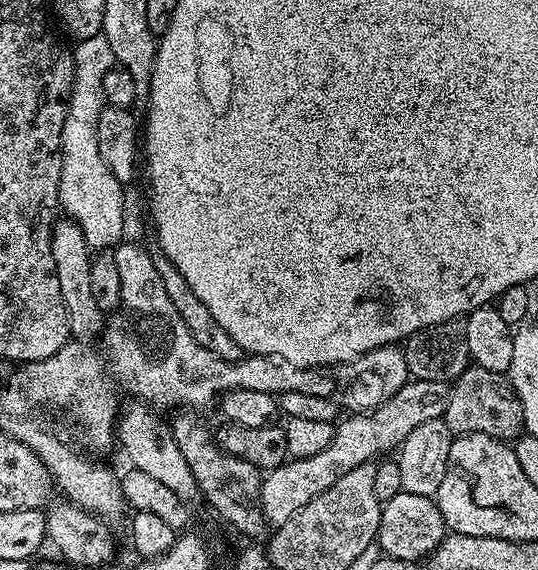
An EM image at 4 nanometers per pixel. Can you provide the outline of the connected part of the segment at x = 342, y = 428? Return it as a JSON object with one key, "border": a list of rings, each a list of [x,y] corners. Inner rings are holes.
{"border":[[[412,379],[394,393],[394,397],[386,400],[382,406],[371,413],[352,413],[341,418],[335,424],[330,445],[322,449],[322,453],[314,453],[314,457],[305,459],[289,458],[278,467],[273,467],[261,478],[258,492],[258,505],[265,520],[280,526],[296,511],[302,509],[314,497],[324,493],[330,485],[334,485],[356,466],[387,456],[395,452],[404,443],[410,433],[422,422],[439,419],[443,416],[448,404],[449,384],[438,381],[422,381]]]}

